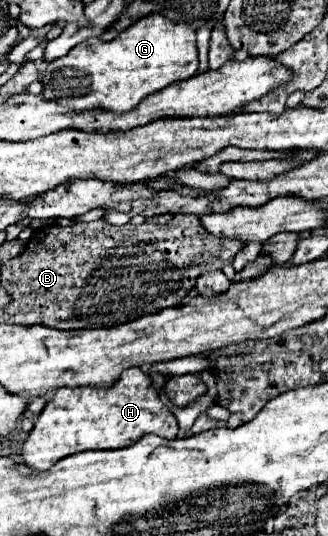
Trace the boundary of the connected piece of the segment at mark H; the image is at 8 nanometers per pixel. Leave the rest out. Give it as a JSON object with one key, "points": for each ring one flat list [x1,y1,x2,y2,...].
{"points":[[130,368,122,372,114,388,58,388,22,444,20,456,28,468,48,470,68,454,122,448,134,444,144,434,176,438,178,422,160,402,152,378,142,368]]}

